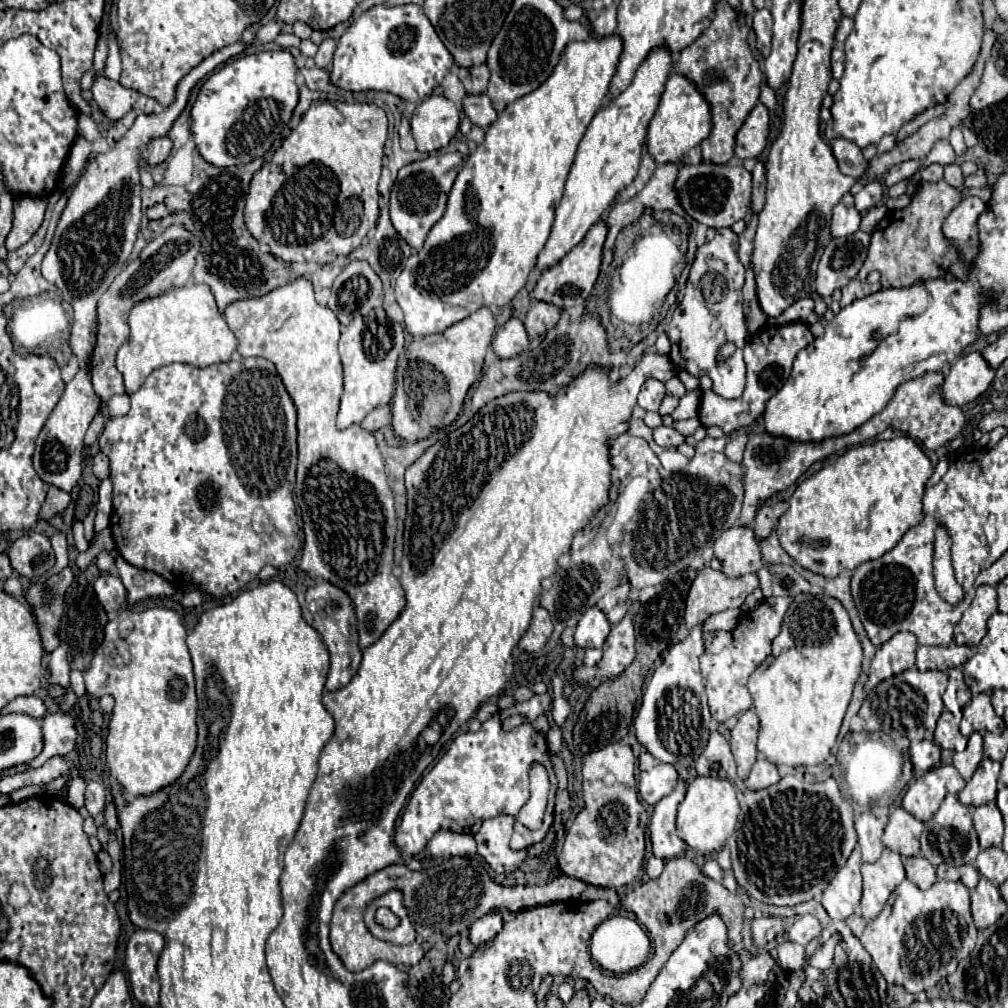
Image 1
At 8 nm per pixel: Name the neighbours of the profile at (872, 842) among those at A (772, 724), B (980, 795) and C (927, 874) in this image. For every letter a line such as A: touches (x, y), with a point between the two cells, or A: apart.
A: apart
B: apart
C: apart

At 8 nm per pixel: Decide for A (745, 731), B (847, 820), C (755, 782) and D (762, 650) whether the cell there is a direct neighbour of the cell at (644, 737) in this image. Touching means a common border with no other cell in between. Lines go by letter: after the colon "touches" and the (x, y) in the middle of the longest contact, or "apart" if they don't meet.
A: apart
B: touches (703, 747)
C: apart
D: touches (703, 682)

